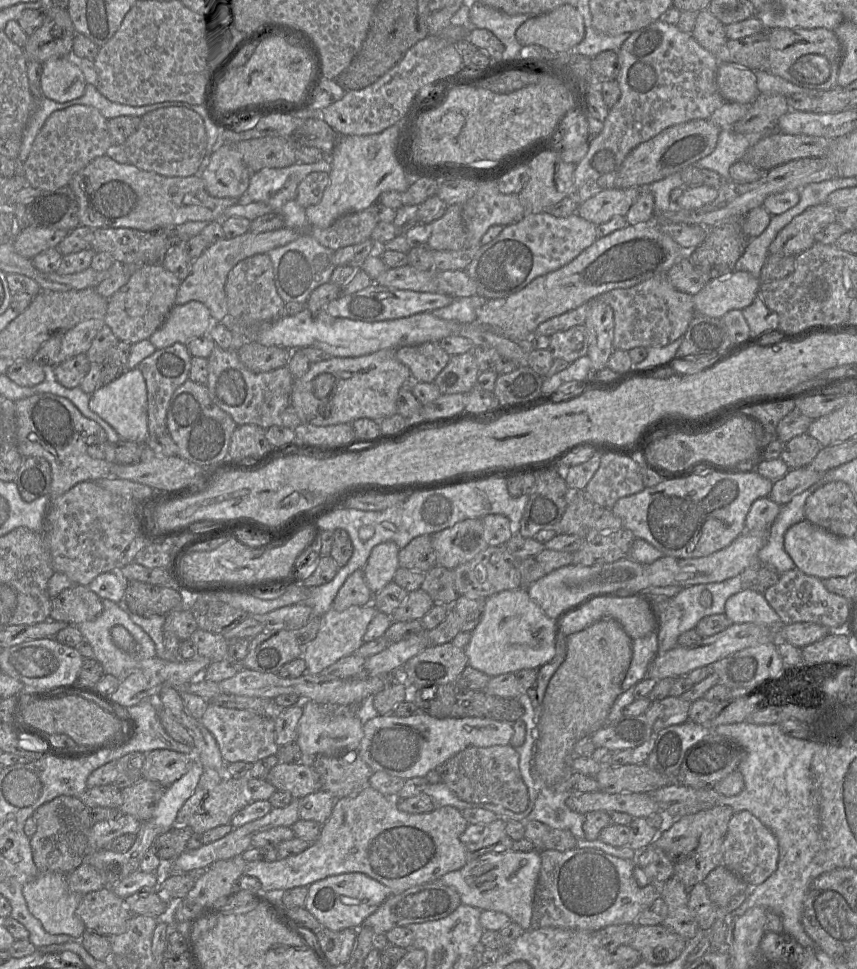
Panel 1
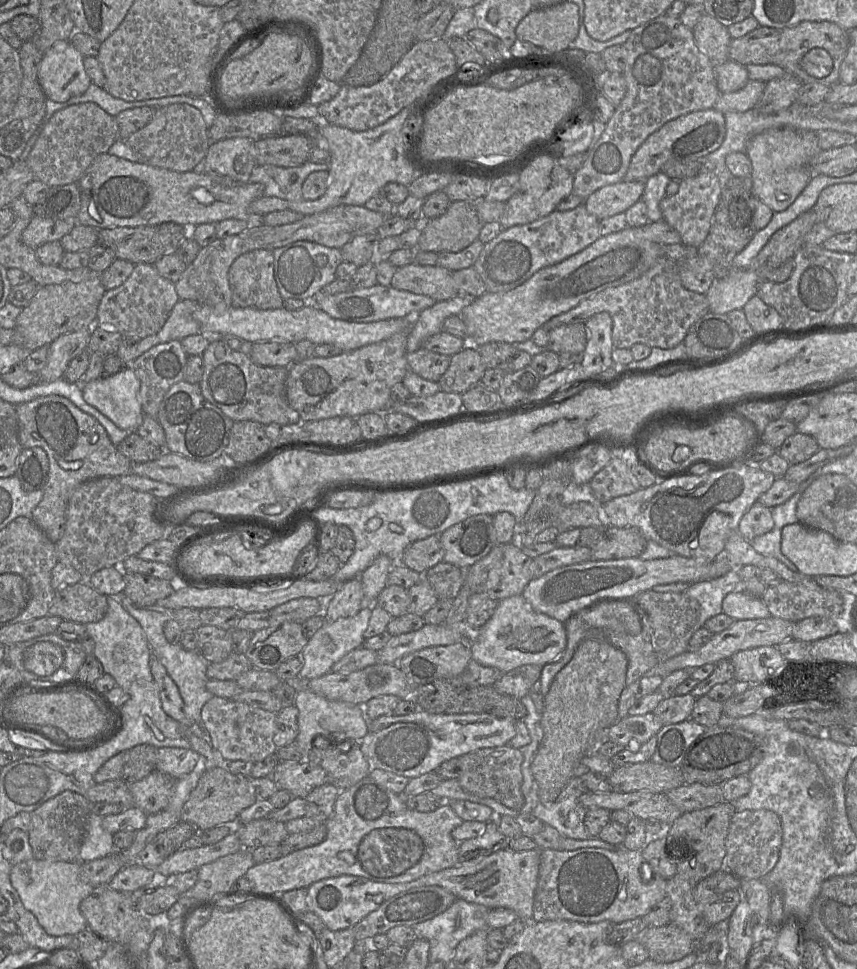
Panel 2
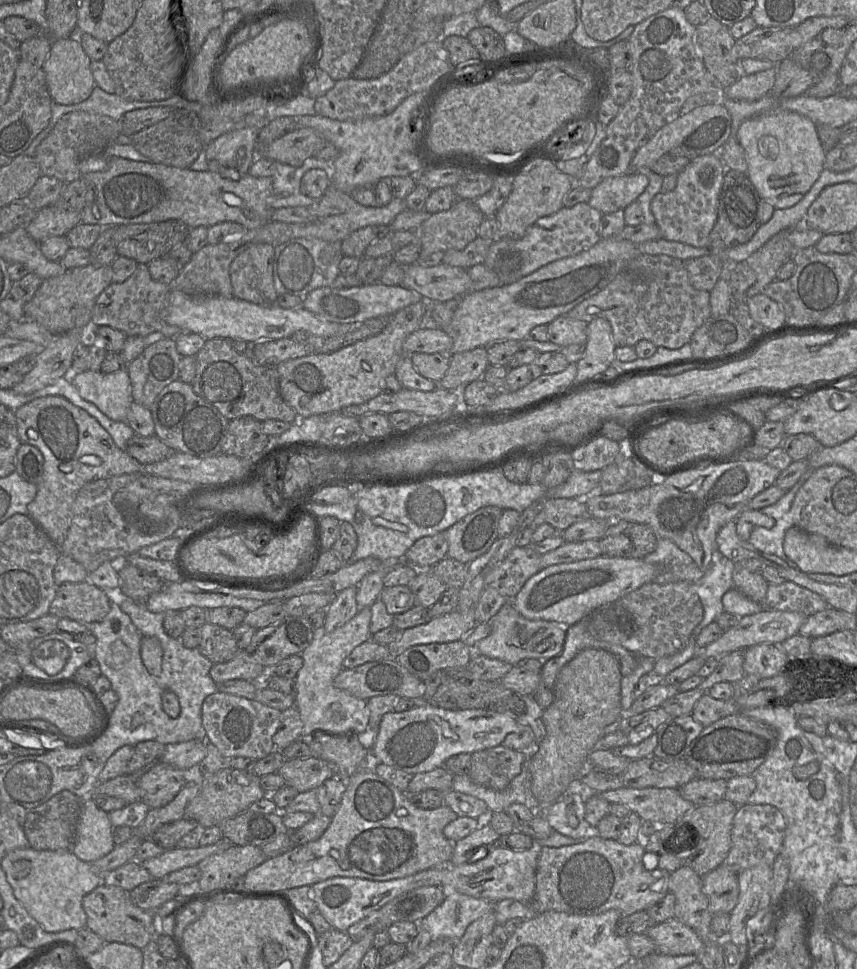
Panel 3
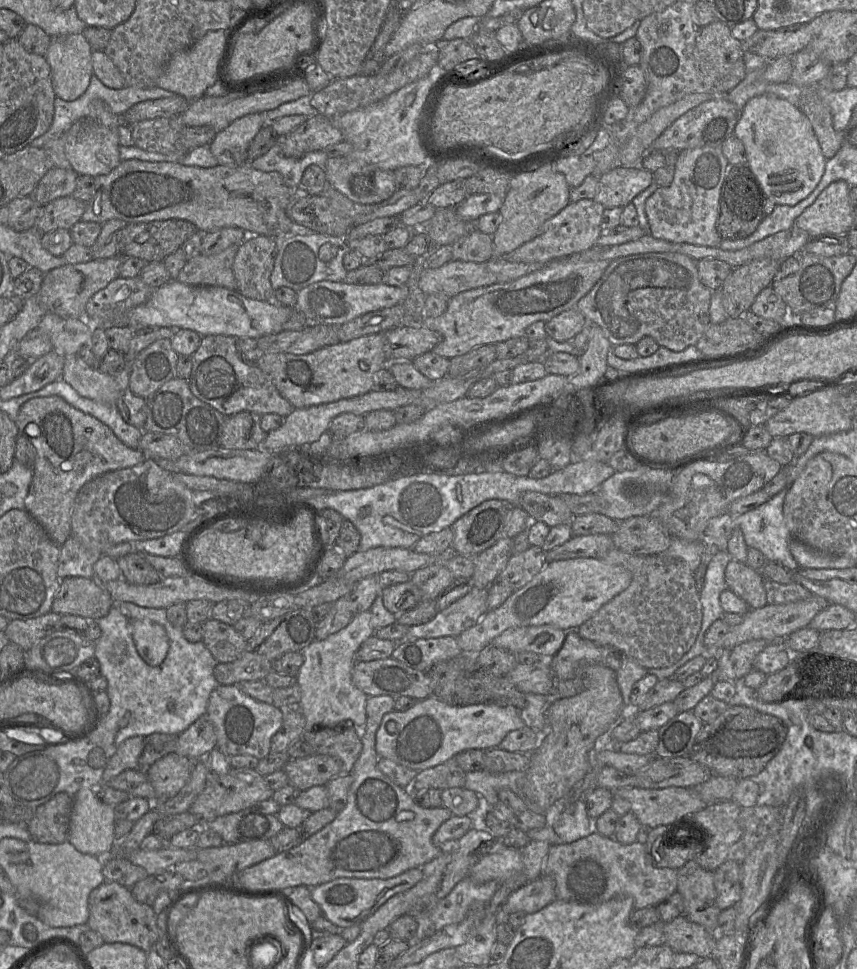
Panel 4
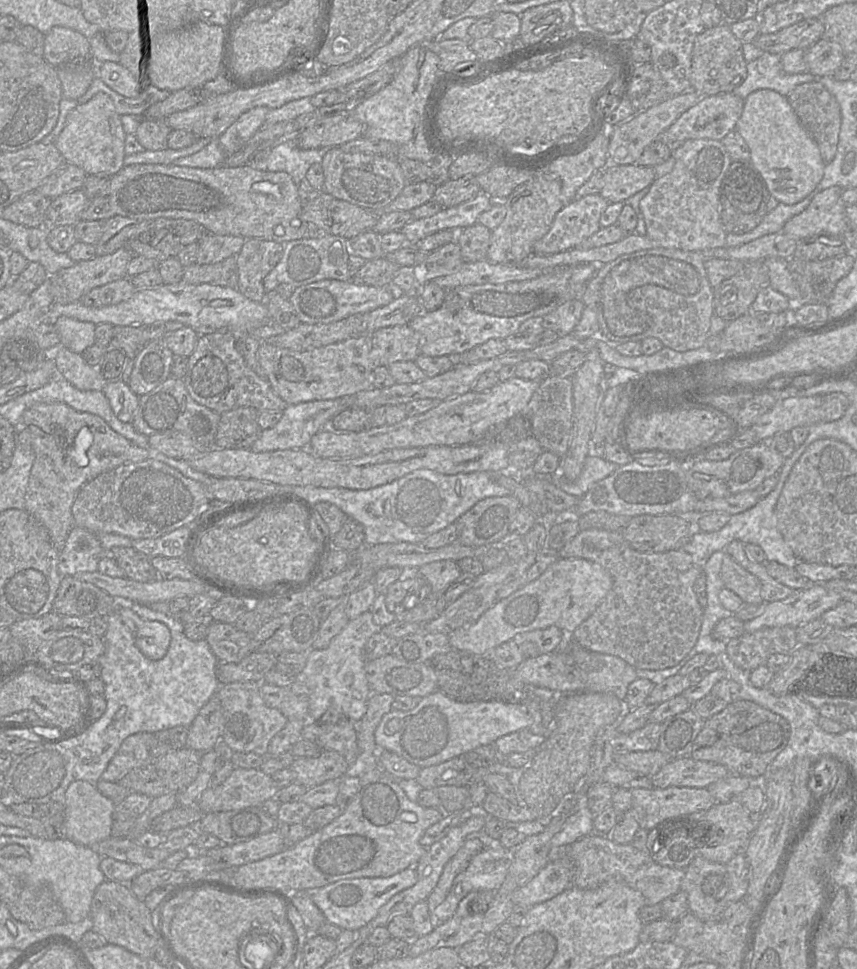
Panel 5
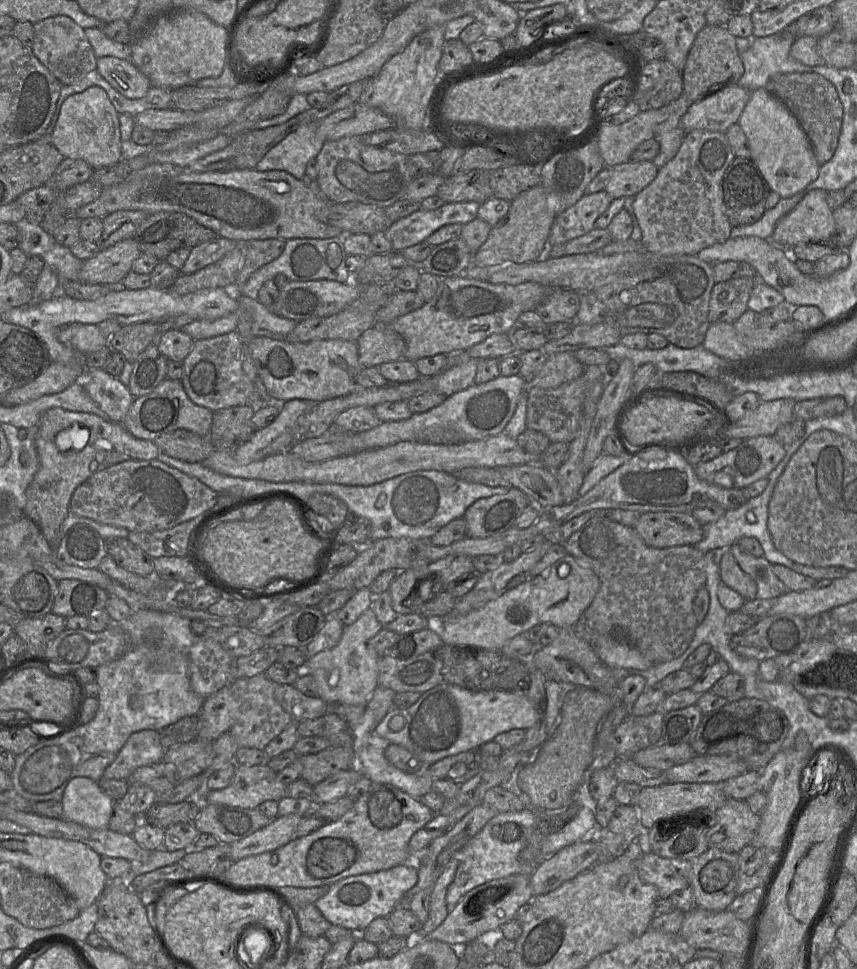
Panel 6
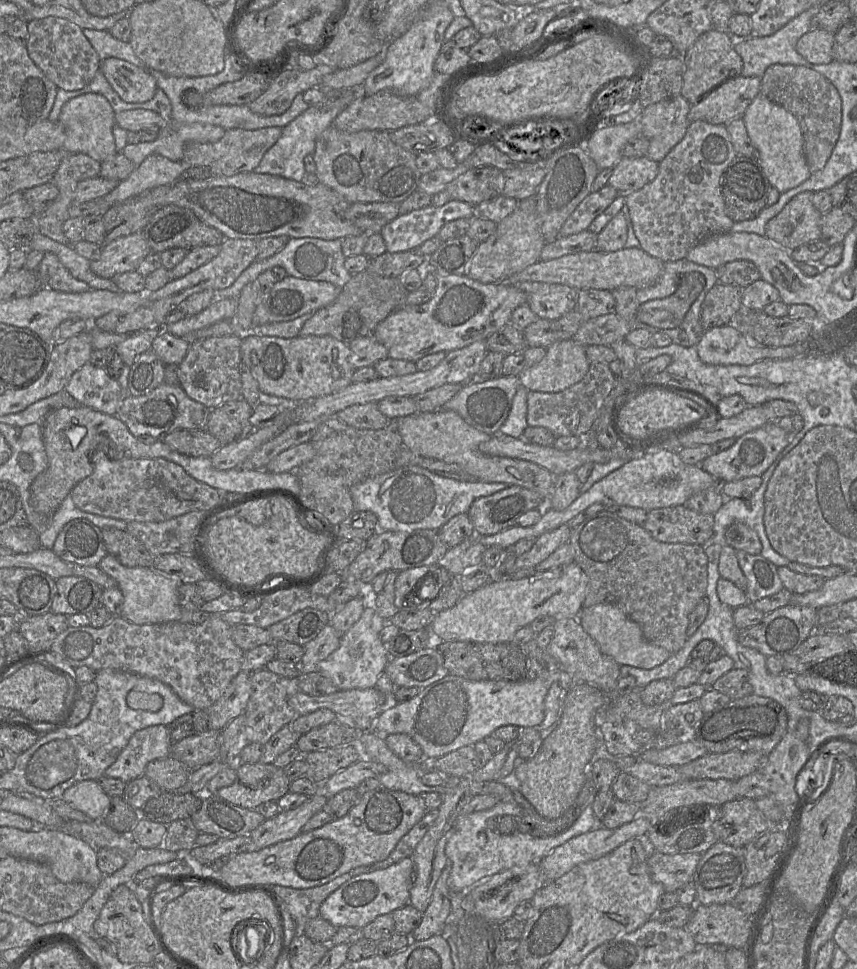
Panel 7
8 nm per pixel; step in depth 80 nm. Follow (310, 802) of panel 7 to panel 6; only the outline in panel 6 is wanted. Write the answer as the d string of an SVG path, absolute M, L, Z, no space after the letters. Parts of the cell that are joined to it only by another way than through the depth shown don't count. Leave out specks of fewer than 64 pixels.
M295 814L277 816L271 822L251 835L231 844L230 859L236 862L276 850L295 838L295 832L303 816Z

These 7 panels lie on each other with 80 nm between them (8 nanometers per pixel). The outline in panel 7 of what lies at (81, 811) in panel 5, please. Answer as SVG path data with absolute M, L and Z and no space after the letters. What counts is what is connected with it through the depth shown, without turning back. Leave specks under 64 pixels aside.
M83 780L68 788L62 799L94 821L101 821L108 810L111 797L96 780Z

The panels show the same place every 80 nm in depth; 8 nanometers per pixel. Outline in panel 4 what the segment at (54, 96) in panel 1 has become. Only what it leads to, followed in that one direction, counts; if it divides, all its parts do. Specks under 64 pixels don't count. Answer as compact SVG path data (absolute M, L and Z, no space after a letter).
M82 33L52 38L45 58L50 65L52 85L57 98L74 101L85 93L93 75L92 51Z

